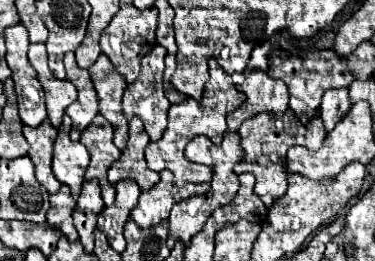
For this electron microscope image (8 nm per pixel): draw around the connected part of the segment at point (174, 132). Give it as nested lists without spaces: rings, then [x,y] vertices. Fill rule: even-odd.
[[[210,58],[208,66],[210,66],[210,80],[204,86],[201,100],[197,101],[186,96],[186,100],[182,104],[171,105],[170,110],[168,110],[168,128],[166,128],[164,136],[158,142],[150,142],[144,150],[150,170],[160,172],[160,170],[168,168],[168,170],[172,170],[172,174],[176,176],[176,182],[180,182],[180,184],[184,184],[184,182],[210,182],[212,180],[212,170],[208,166],[194,164],[194,162],[186,160],[184,148],[198,134],[204,134],[214,144],[220,144],[224,138],[224,132],[226,132],[226,114],[236,110],[244,102],[244,94],[236,88],[232,82],[232,76],[226,74],[214,58]]]

